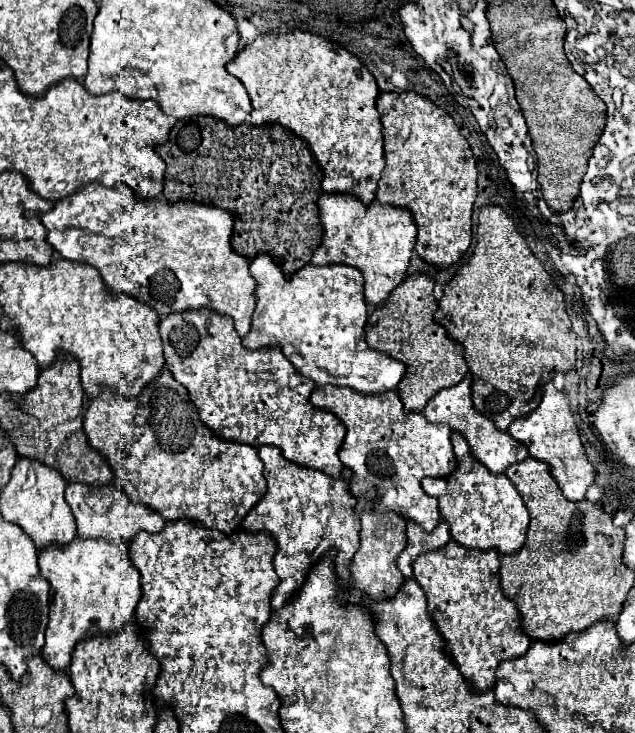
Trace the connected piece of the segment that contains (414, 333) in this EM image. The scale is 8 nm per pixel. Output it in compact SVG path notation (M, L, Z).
M425 274L407 276L389 296L383 308L377 308L365 326L365 340L369 348L389 354L407 366L399 382L399 398L409 412L421 412L431 396L447 386L459 384L467 374L463 348L449 340L445 330L433 320L437 302L433 296L433 280Z

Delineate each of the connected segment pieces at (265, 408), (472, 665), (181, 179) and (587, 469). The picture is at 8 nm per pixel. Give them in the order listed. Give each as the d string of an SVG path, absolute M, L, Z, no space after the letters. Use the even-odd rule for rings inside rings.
M207 308L169 314L161 320L159 334L163 340L165 366L175 376L175 380L179 380L179 384L187 388L191 402L197 406L201 422L217 438L237 444L249 444L253 448L269 444L279 448L287 460L299 466L325 472L327 476L343 478L343 464L337 454L345 440L345 426L333 414L317 410L309 402L315 382L295 372L293 364L283 356L281 348L261 348L255 352L243 348L231 318L215 314Z
M451 540L445 548L419 556L413 562L413 574L427 596L427 608L433 616L431 620L435 622L437 632L445 640L447 656L455 662L473 692L483 694L491 690L495 686L497 664L523 656L531 646L531 640L521 634L521 620L515 604L507 600L499 588L499 554L495 550L469 550Z
M203 116L177 122L171 130L169 140L161 144L157 152L167 164L163 182L163 196L167 198L167 202L199 202L231 212L231 244L239 256L253 260L257 254L267 254L275 264L283 266L283 272L287 276L311 262L313 250L321 244L323 234L317 210L323 174L321 170L317 172L317 164L301 138L297 138L283 126L257 128L251 124L241 124L237 128L231 128L217 118Z
M549 382L543 388L543 398L541 398L539 408L525 418L517 418L509 426L509 434L515 440L519 440L521 444L527 446L531 458L549 464L551 476L557 480L557 484L559 484L559 488L561 488L561 492L567 500L579 502L579 500L585 498L587 488L593 484L595 470L585 456L585 450L581 446L581 440L579 440L577 426L575 426L575 418L571 414L569 402L567 402L563 392L555 390L555 386Z

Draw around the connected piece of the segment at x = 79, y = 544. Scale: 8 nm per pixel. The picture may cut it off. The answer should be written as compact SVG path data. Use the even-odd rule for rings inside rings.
M75 538L67 546L49 546L39 554L39 570L41 576L51 584L49 624L45 630L45 646L41 650L41 656L55 672L67 670L67 666L71 664L71 654L81 640L95 634L117 634L119 628L125 628L127 622L133 622L135 606L141 600L141 582L139 572L131 564L129 550L123 542Z

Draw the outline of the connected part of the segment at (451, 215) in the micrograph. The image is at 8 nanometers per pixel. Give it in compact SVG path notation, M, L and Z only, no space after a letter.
M385 92L377 98L385 138L385 170L377 200L407 206L417 224L417 254L435 268L459 262L471 244L471 212L477 198L477 168L467 140L453 118L415 92Z

